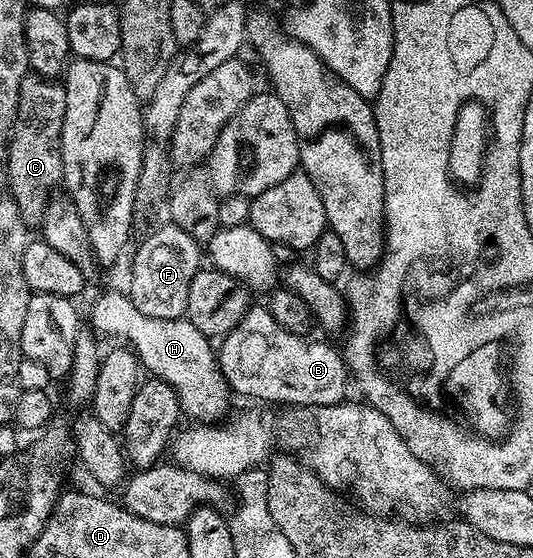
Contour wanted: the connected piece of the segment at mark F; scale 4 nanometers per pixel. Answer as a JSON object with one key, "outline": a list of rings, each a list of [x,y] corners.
{"outline":[[[164,223],[133,253],[133,270],[129,273],[127,295],[151,319],[184,317],[191,291],[191,279],[203,267],[202,246],[178,225]]]}

